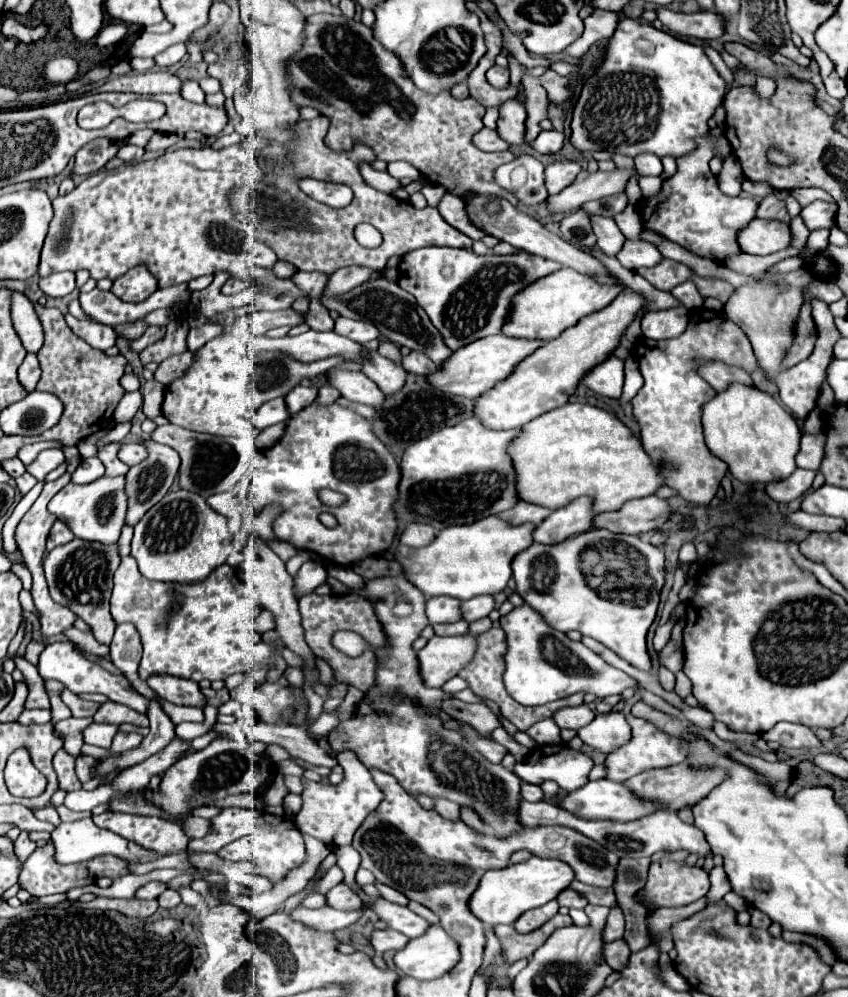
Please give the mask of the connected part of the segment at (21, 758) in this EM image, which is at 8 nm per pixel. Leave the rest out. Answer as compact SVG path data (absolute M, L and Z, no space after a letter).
M17 748L9 756L5 768L5 782L13 796L27 796L27 798L39 796L47 786L45 776L33 766L31 756L25 748Z

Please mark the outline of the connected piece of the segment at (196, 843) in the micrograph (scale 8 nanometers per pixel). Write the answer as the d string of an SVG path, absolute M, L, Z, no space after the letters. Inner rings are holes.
M225 808L219 816L213 818L213 832L203 840L191 840L189 852L217 852L225 844L253 834L257 824L257 812L247 808Z

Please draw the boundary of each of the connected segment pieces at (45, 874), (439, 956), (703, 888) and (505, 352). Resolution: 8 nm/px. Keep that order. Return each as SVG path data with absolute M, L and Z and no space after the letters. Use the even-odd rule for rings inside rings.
M49 840L45 846L37 848L25 860L23 872L19 876L19 886L23 890L27 890L35 898L49 896L49 894L65 894L65 892L69 892L71 888L77 888L77 886L91 886L99 878L111 878L111 880L121 878L121 876L129 874L129 868L127 866L129 866L129 862L127 860L121 860L117 856L95 856L93 860L79 862L79 864L57 864L55 862L55 848L53 848L53 842Z
M435 924L427 934L409 940L409 944L395 954L395 966L417 980L435 980L449 972L461 960L459 944Z
M661 858L651 862L645 888L635 896L653 902L655 906L685 906L709 892L709 874L699 866L687 866L685 862L673 862Z
M497 334L497 336L489 336L489 338L481 338L473 344L467 344L463 348L459 348L445 364L441 370L437 370L435 374L429 376L429 382L441 390L441 392L449 392L449 394L459 394L459 396L467 396L467 398L479 398L481 394L485 394L487 390L491 390L497 382L505 380L515 366L527 358L529 354L533 354L539 346L543 346L543 340L525 340L525 338L511 338L505 334Z

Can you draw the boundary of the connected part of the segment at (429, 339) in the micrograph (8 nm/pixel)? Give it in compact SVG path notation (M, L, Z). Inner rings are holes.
M383 278L369 280L357 288L341 294L341 296L319 296L319 302L327 310L337 312L339 316L353 318L353 320L365 320L365 322L375 324L385 340L391 340L399 346L407 346L417 352L425 352L437 364L437 368L441 368L441 364L453 354L453 350L449 350L445 346L439 330L431 324L425 310L397 282L387 282Z

